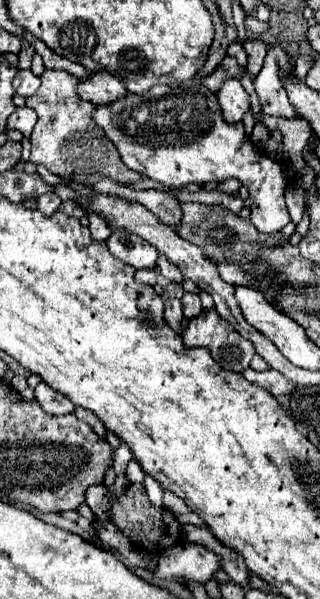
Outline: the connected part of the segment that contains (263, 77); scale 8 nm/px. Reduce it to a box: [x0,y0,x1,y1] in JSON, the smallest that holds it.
[254,46,298,120]

